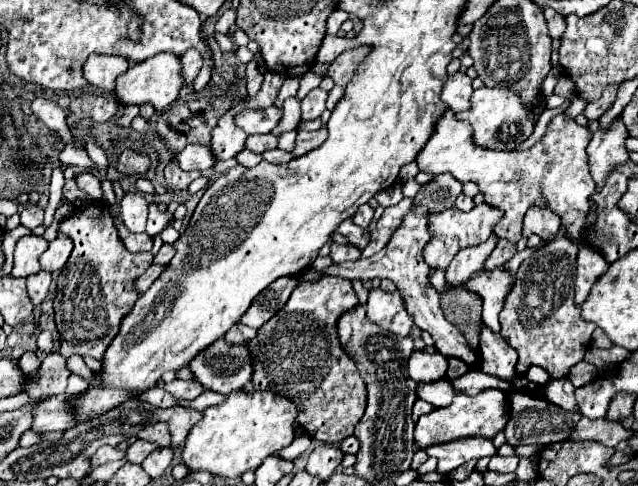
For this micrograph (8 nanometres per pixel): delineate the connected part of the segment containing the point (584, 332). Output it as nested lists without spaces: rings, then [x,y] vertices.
[[[557,236],[549,244],[539,246],[525,258],[517,270],[517,280],[505,306],[499,314],[501,336],[511,348],[517,350],[517,374],[525,374],[529,366],[545,368],[551,378],[567,378],[571,366],[583,360],[591,332],[597,328],[593,322],[581,318],[581,308],[573,302],[573,282],[579,246],[565,236]]]

